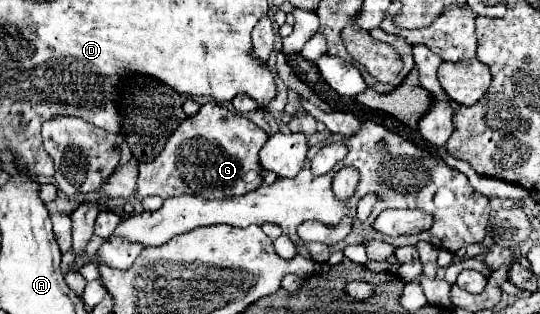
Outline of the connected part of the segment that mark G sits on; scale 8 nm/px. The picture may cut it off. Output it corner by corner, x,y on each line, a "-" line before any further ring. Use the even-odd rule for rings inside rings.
204,103
196,115
178,125
154,163
140,163
138,197
158,195
168,199
190,193
204,199
226,199
246,195
264,181
258,153
266,141
268,135
244,115
214,103

